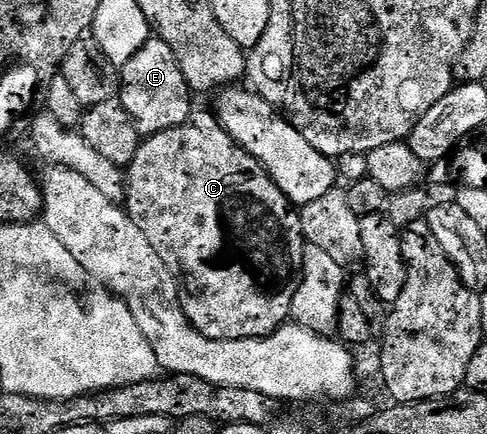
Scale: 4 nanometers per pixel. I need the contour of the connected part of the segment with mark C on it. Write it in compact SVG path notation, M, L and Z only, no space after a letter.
M193 111L182 126L174 126L170 130L162 130L158 134L147 137L141 143L138 154L134 154L134 162L126 169L126 211L128 217L146 234L150 246L158 250L158 258L166 262L166 266L176 277L182 292L182 307L186 318L207 338L207 340L263 340L271 332L276 332L283 324L289 323L292 314L294 294L300 285L302 270L302 254L306 243L300 225L300 213L278 190L278 186L270 178L270 174L223 128L211 111Z

